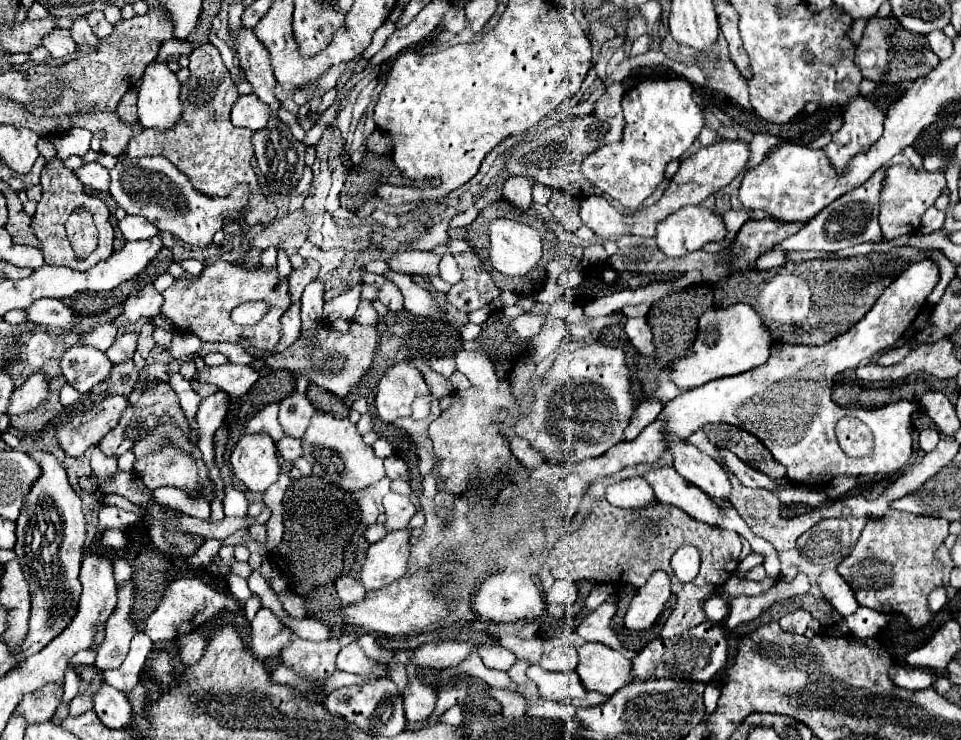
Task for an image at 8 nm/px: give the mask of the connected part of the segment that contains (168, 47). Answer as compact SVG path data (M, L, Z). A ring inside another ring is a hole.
M169 39L161 45L161 51L159 55L155 57L155 63L161 63L161 61L167 61L169 55L189 55L193 51L191 43L189 41L181 41L181 39Z

